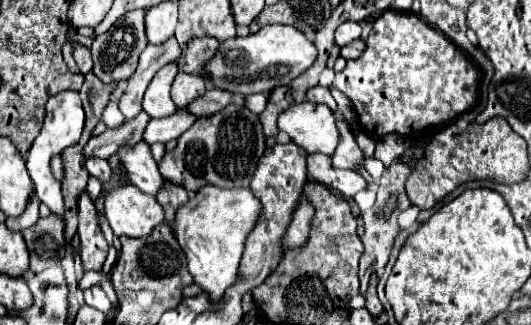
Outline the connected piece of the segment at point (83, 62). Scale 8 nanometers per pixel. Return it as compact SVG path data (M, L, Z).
M74 44L74 60L76 60L76 64L78 64L78 68L80 68L82 74L86 74L86 72L92 70L92 56L90 56L90 50L84 48L82 44Z

